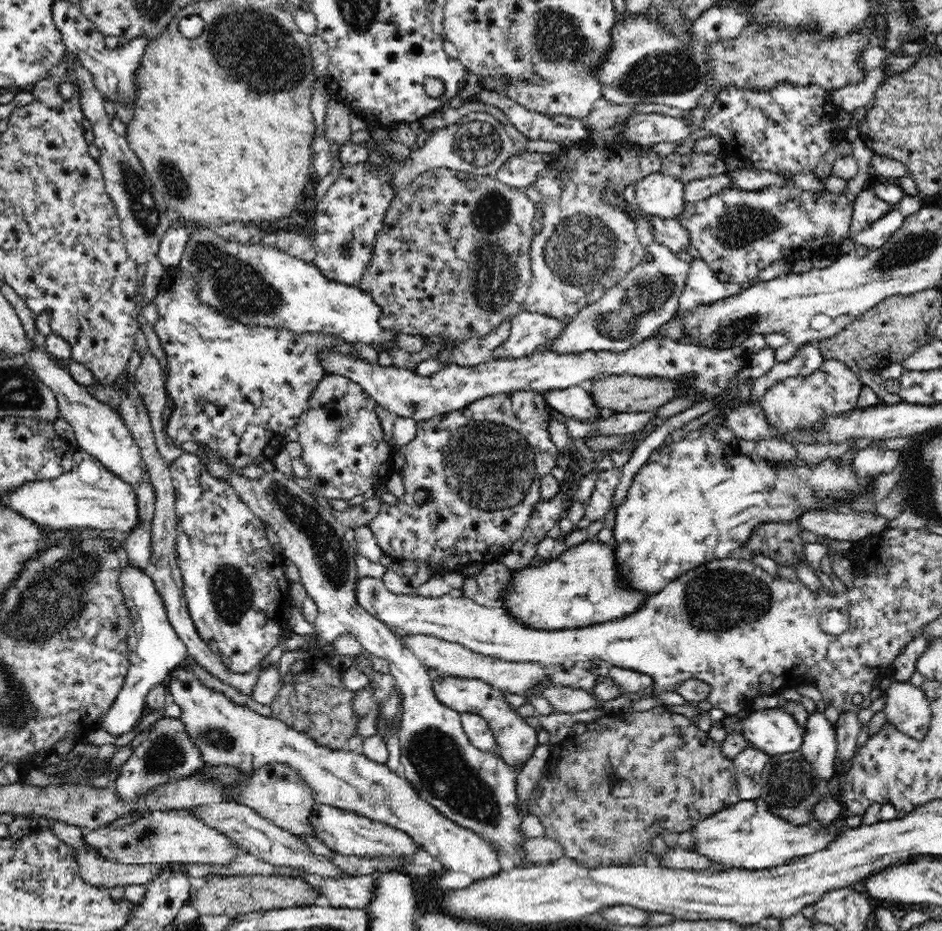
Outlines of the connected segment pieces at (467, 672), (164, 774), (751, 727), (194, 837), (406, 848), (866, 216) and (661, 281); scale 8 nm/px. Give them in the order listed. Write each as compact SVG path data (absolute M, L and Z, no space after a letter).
M401 636L402 643L408 647L423 662L427 669L437 670L442 677L460 677L464 679L479 679L496 687L503 693L526 694L530 688L542 684L548 676L549 668L535 662L514 662L498 659L492 656L476 653L460 644L447 642L434 636Z
M178 717L158 719L149 730L148 738L135 748L114 779L114 791L122 801L135 801L151 788L162 783L175 782L196 772L202 764L202 751L186 733L186 727Z
M783 708L751 710L751 713L746 718L727 715L720 722L727 734L740 733L740 735L744 735L755 749L762 750L768 756L788 755L797 752L804 743L806 728L799 725L796 719L792 718L792 715L784 711Z
M190 809L154 812L140 817L132 824L111 830L102 827L96 830L83 828L85 841L94 847L100 856L117 864L166 864L194 863L209 867L230 864L243 851L227 836L220 834L202 820L191 814Z
M314 804L310 812L310 823L316 830L316 838L329 846L332 851L342 855L400 858L414 855L421 850L420 845L407 832L326 804Z
M867 185L857 195L853 205L855 208L854 219L852 220L853 235L858 234L861 230L868 228L870 224L875 223L876 220L882 219L898 208L898 204L889 204L878 198Z
M656 241L645 249L646 255L640 264L568 322L562 336L552 346L554 353L622 352L640 344L644 338L650 338L657 328L677 314L691 266L680 260L671 248Z

